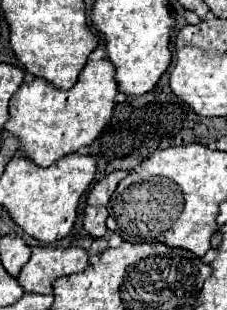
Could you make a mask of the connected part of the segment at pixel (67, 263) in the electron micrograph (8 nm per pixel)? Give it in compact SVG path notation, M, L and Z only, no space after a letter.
M33 248L29 262L17 276L17 282L25 292L51 294L51 282L55 278L83 272L87 264L87 252L81 248Z

